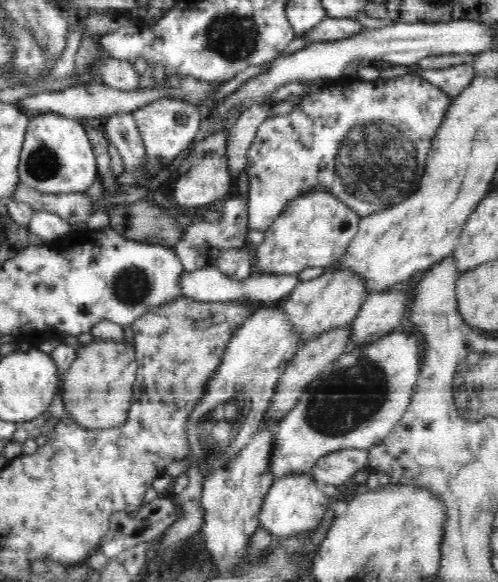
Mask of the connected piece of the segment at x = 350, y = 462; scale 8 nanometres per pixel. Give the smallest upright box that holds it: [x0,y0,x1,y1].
[309,451,367,488]

